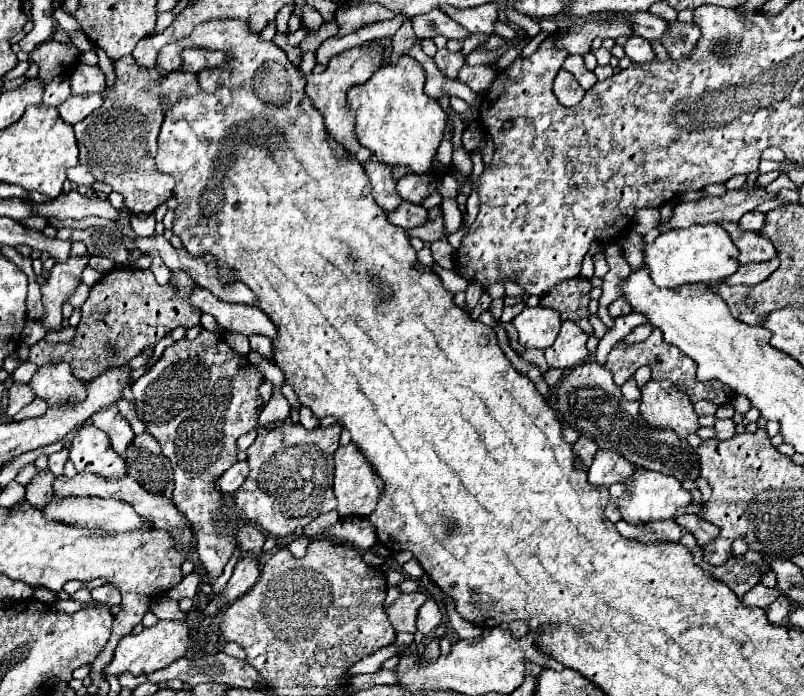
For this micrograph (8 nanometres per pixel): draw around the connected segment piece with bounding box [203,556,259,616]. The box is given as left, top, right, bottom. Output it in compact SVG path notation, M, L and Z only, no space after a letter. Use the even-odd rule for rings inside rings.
M243 556L237 564L235 564L235 572L225 588L223 594L215 596L211 600L211 604L207 606L207 610L203 612L203 616L211 616L215 614L221 606L233 602L235 598L243 596L255 582L257 582L257 576L259 576L259 560L253 558L253 556Z

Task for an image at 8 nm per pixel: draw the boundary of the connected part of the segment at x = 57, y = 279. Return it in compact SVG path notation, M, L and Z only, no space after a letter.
M73 242L71 254L67 262L57 262L45 280L41 284L43 292L43 306L45 306L45 320L41 322L47 330L59 328L63 322L61 308L69 300L69 296L77 290L81 284L81 272L87 268L89 262L89 250L83 242Z

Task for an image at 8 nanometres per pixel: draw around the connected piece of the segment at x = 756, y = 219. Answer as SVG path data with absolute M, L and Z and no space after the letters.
M749 212L749 214L745 214L739 222L741 222L741 228L745 228L745 230L755 230L755 232L759 232L763 226L765 226L765 214L763 212Z

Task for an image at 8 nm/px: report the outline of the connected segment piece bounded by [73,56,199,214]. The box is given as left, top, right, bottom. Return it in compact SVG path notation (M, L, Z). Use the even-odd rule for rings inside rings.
M133 56L115 60L113 68L115 86L107 86L101 92L103 106L73 126L79 146L79 164L87 166L95 180L105 182L115 192L123 194L127 210L151 214L173 196L175 186L173 178L155 168L157 136L163 124L165 106L171 106L181 94L195 94L195 90L199 90L197 76L191 72L171 72L161 80L157 70L141 68ZM161 96L165 96L167 102L161 102Z

